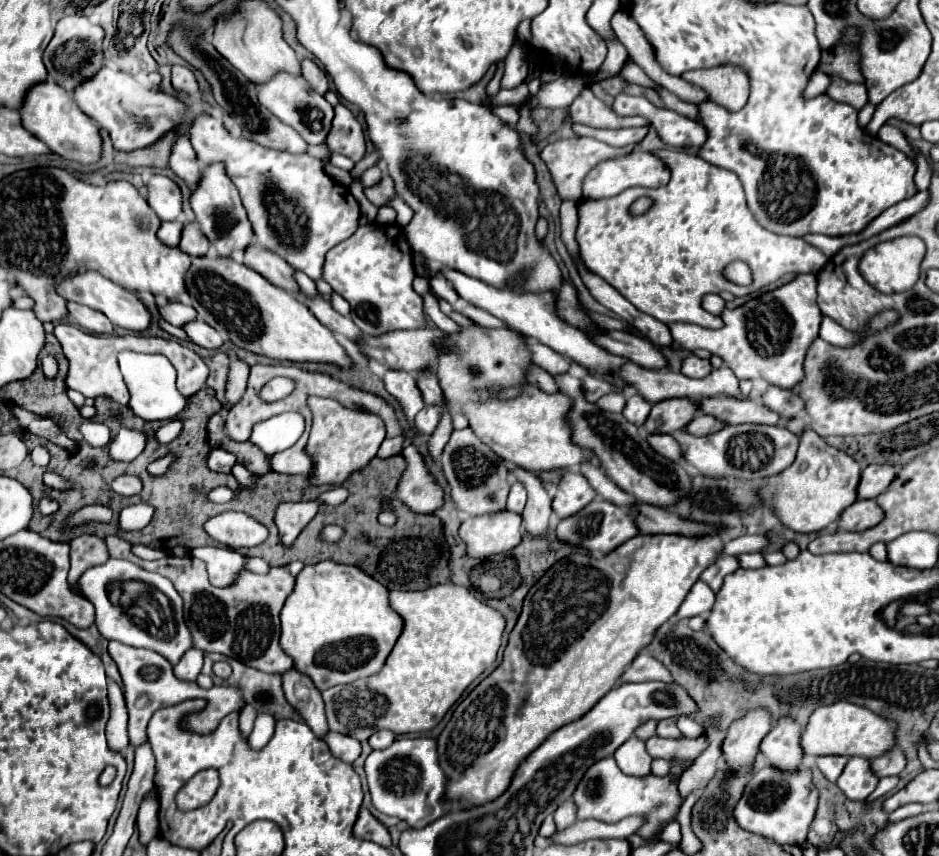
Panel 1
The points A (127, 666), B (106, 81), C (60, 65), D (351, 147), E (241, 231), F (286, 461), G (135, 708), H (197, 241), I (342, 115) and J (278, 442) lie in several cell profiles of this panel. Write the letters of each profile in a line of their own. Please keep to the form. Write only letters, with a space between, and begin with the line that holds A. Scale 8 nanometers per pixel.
A G
B
C
D I
E
F
H
J

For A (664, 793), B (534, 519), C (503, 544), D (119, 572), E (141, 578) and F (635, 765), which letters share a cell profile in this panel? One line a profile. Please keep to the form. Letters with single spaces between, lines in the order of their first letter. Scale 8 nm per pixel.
A
B
C
D E
F

